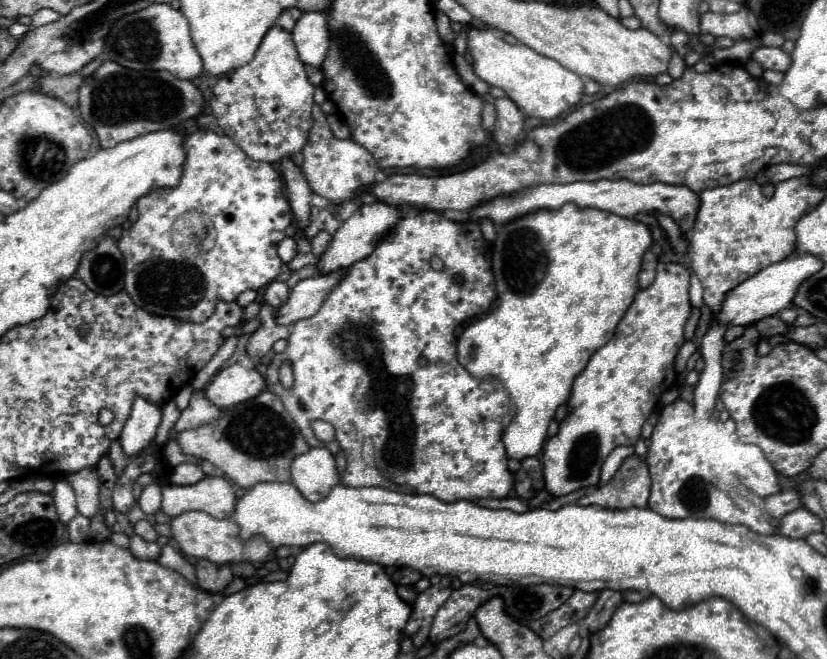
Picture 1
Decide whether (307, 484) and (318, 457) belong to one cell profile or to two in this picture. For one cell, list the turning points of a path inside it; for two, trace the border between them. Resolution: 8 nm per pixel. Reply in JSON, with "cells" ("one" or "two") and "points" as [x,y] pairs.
{"cells":"one","points":[[310,464]]}

